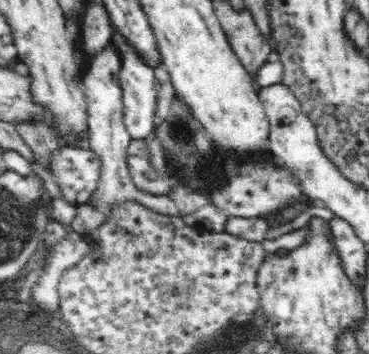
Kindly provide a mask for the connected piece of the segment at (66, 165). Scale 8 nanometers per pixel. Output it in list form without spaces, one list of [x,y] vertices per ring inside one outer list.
[[[88,145],[84,148],[63,146],[51,155],[48,170],[55,175],[55,181],[61,190],[61,198],[77,208],[85,204],[85,201],[89,201],[91,193],[97,189],[100,179],[100,160],[99,156]]]

